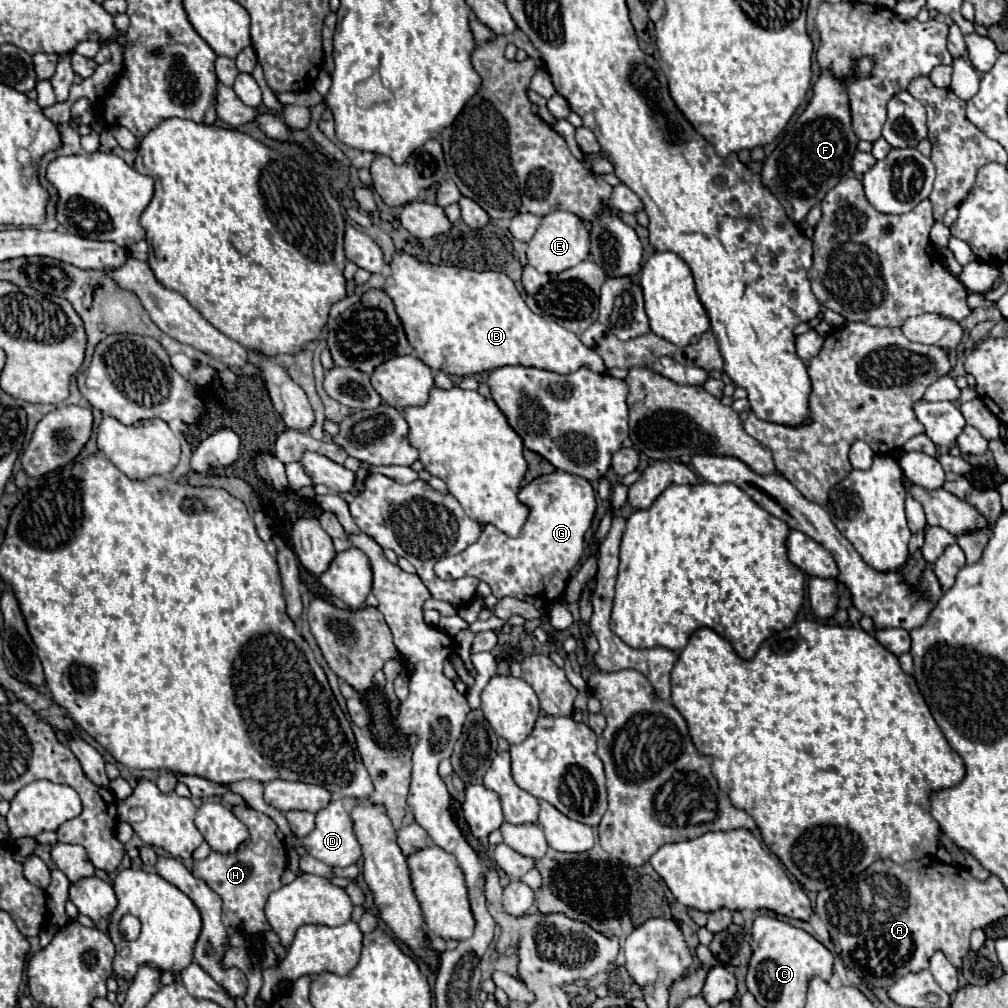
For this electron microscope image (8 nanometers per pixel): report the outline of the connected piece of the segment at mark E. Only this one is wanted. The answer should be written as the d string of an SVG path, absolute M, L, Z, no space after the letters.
M554 210L548 216L544 216L540 228L536 230L526 248L528 264L532 264L538 272L548 272L548 274L558 274L562 270L568 270L578 262L586 260L588 254L590 254L590 242L584 222L576 214L564 210Z

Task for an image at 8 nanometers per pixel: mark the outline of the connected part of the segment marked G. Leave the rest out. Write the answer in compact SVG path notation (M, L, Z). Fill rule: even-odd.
M556 470L526 484L518 498L530 506L530 516L522 528L522 536L510 538L494 526L484 526L476 544L456 556L440 558L434 572L442 580L474 576L488 582L498 600L506 596L518 598L546 612L564 598L568 580L584 556L584 536L592 526L596 494L588 480Z

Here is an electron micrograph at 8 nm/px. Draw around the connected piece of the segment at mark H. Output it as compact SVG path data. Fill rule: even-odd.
M234 808L234 814L248 826L250 838L240 844L234 854L210 852L208 858L194 862L192 874L202 878L220 898L222 898L222 922L226 928L236 928L248 938L264 936L270 924L264 916L264 904L270 892L276 892L282 882L280 876L288 866L288 852L282 840L276 836L276 824L262 812L254 808Z

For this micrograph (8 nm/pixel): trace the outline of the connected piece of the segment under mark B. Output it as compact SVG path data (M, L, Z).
M404 252L394 256L390 272L394 286L386 292L394 300L416 356L432 370L474 376L502 366L532 366L570 374L586 366L592 372L606 372L602 358L584 346L574 332L530 312L506 274L432 266Z

